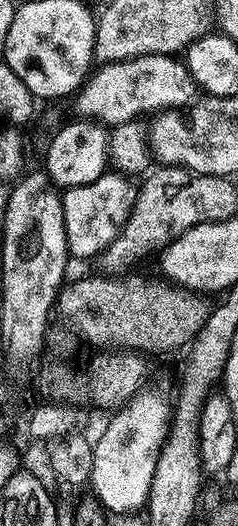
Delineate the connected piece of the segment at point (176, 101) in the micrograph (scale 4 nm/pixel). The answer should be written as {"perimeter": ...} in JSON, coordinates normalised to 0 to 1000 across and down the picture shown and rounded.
{"perimeter":[[[634,103],[420,125],[345,163],[324,188],[328,215],[345,224],[433,232],[471,241],[571,228],[601,215],[668,215],[777,207],[811,200],[836,181],[836,163],[739,106]]]}

